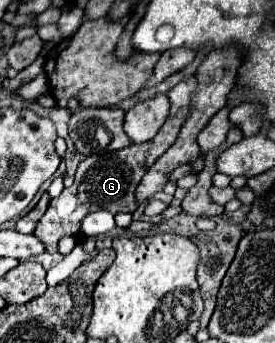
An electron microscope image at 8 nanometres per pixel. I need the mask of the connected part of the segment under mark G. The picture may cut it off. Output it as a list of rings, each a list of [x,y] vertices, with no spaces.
[[[196,75],[184,77],[174,89],[170,89],[170,93],[168,93],[170,103],[172,103],[170,115],[168,115],[164,127],[156,133],[154,139],[150,139],[146,143],[134,143],[134,145],[124,147],[120,151],[90,155],[78,165],[78,171],[76,171],[72,187],[66,187],[56,199],[50,201],[44,217],[36,225],[34,233],[44,241],[46,251],[50,251],[50,253],[58,251],[58,241],[64,235],[78,235],[80,223],[90,211],[106,209],[112,215],[116,215],[120,211],[128,211],[128,213],[136,211],[138,203],[134,199],[134,191],[136,191],[142,175],[176,141],[176,135],[180,133],[180,127],[184,125],[184,119],[188,119],[188,111],[190,111],[188,103],[192,101],[192,91],[196,91]]]

